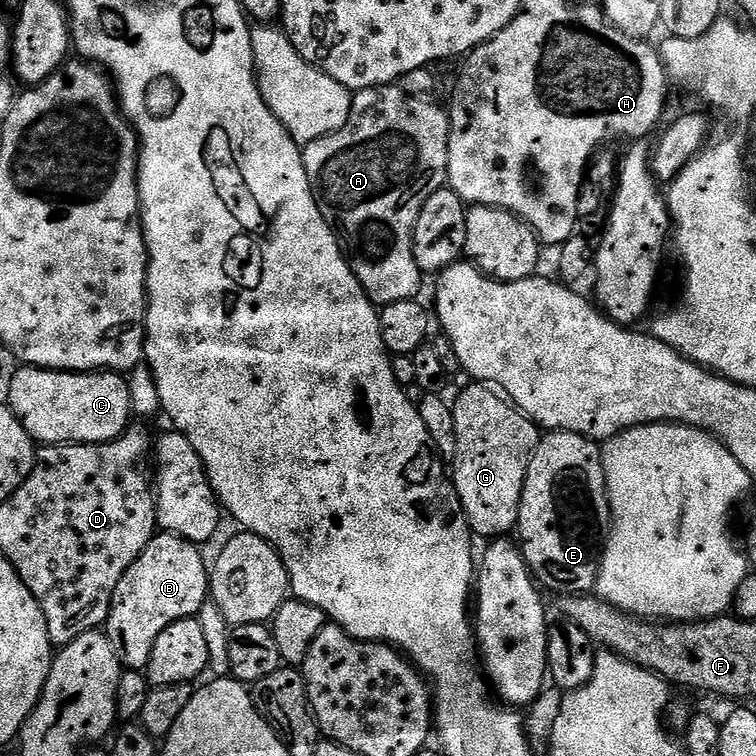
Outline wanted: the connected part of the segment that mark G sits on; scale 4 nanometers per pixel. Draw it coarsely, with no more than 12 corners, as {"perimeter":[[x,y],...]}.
{"perimeter":[[499,391],[452,407],[450,479],[473,533],[519,525],[542,432]]}

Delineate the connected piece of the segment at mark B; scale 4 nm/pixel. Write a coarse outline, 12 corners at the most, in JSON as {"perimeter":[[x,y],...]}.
{"perimeter":[[157,534],[122,574],[106,631],[128,670],[199,617],[210,568]]}

